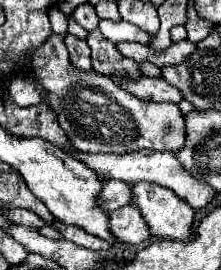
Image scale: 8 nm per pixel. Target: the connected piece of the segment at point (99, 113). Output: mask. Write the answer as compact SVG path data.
M51 35L47 43L17 59L17 73L35 81L45 91L43 101L57 115L71 147L81 153L131 153L137 149L179 151L185 141L183 113L175 103L137 99L97 71L81 71L71 65L63 35Z

